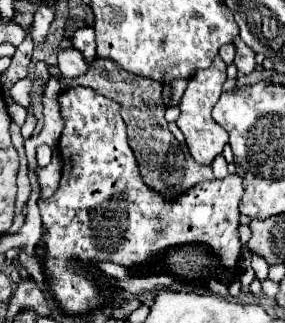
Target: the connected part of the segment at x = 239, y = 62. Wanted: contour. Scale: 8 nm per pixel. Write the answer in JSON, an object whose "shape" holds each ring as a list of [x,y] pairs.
{"shape":[[[236,38],[234,46],[236,46],[236,58],[234,58],[236,68],[244,74],[250,74],[256,68],[256,60],[254,60],[256,54],[248,46],[244,46],[244,42],[240,42],[240,38]]]}

